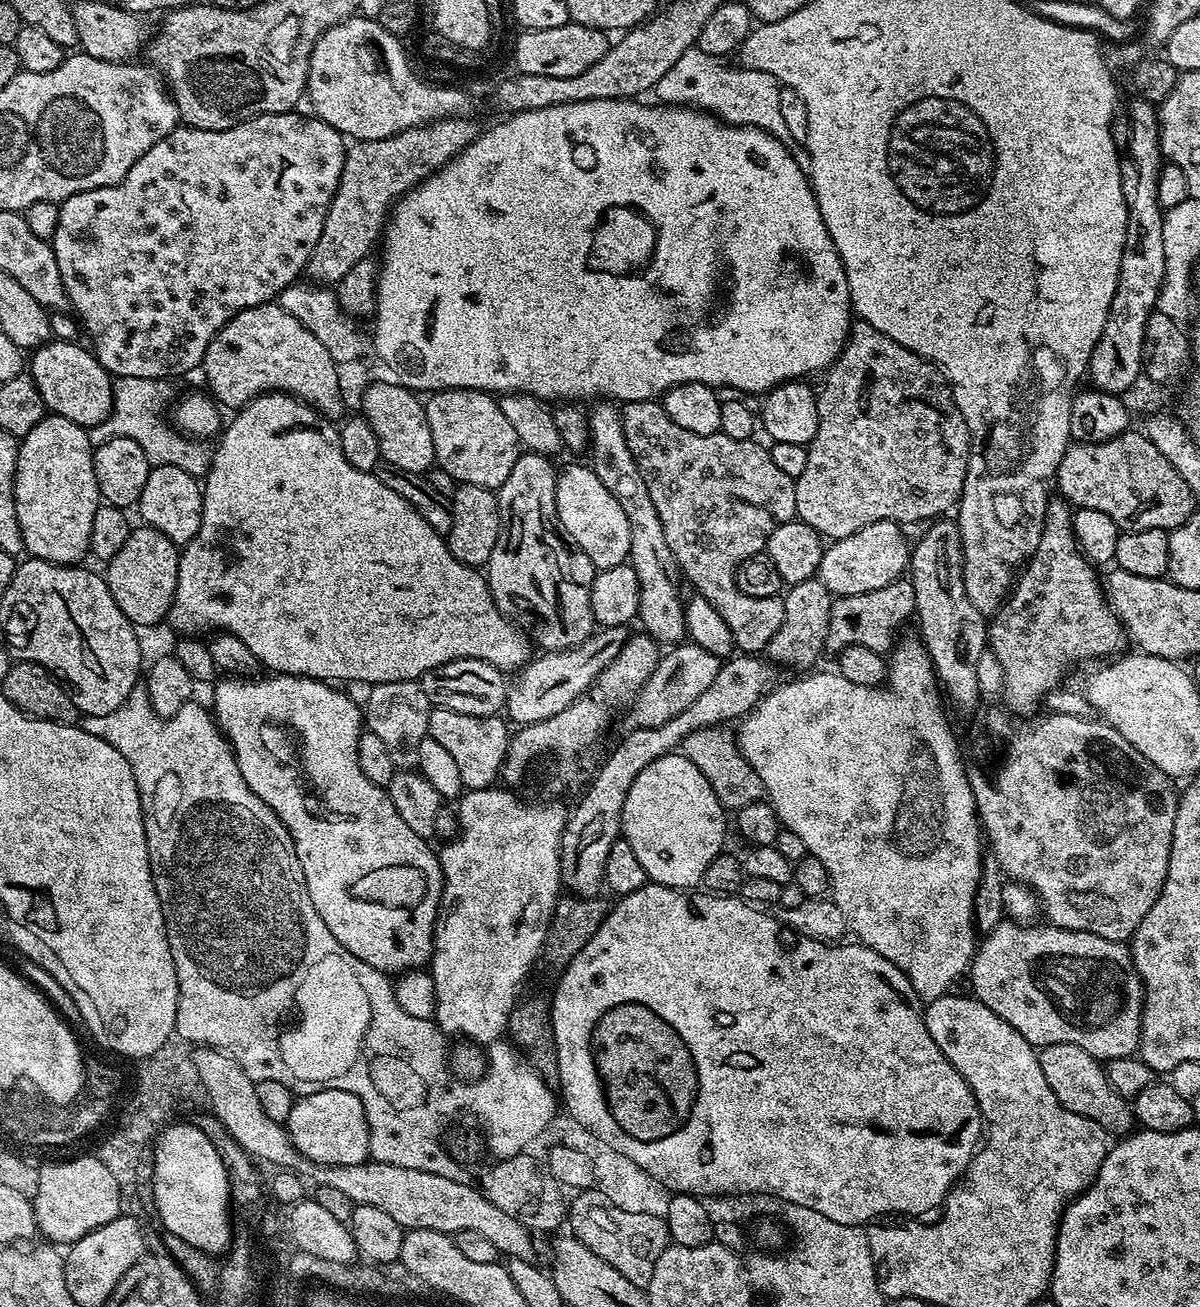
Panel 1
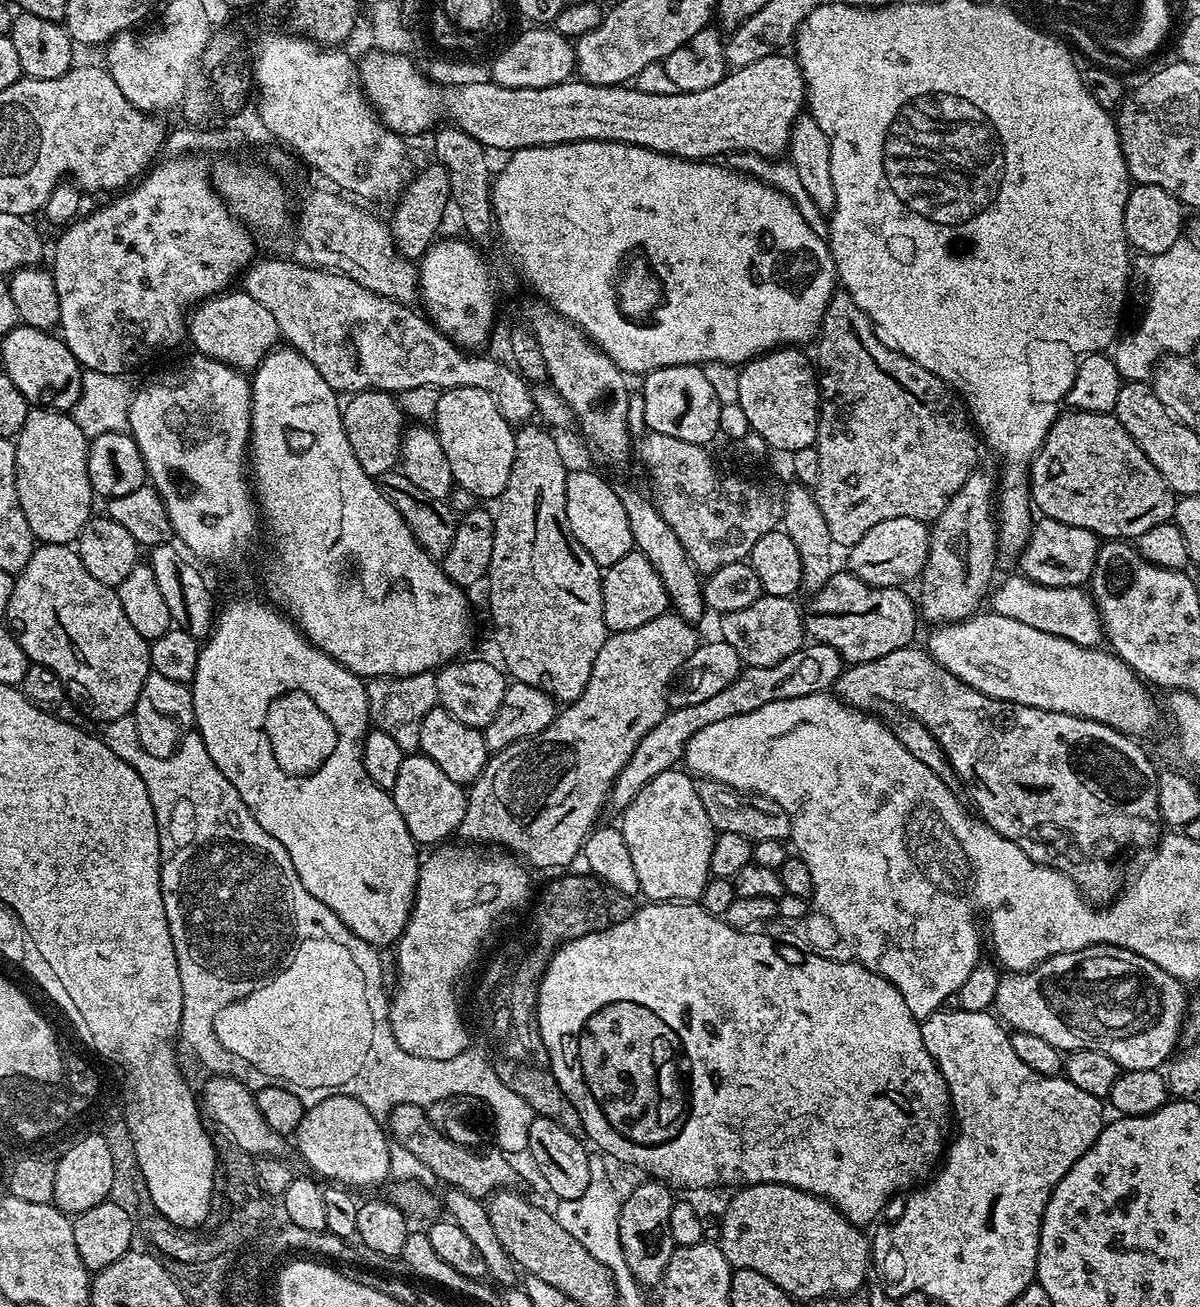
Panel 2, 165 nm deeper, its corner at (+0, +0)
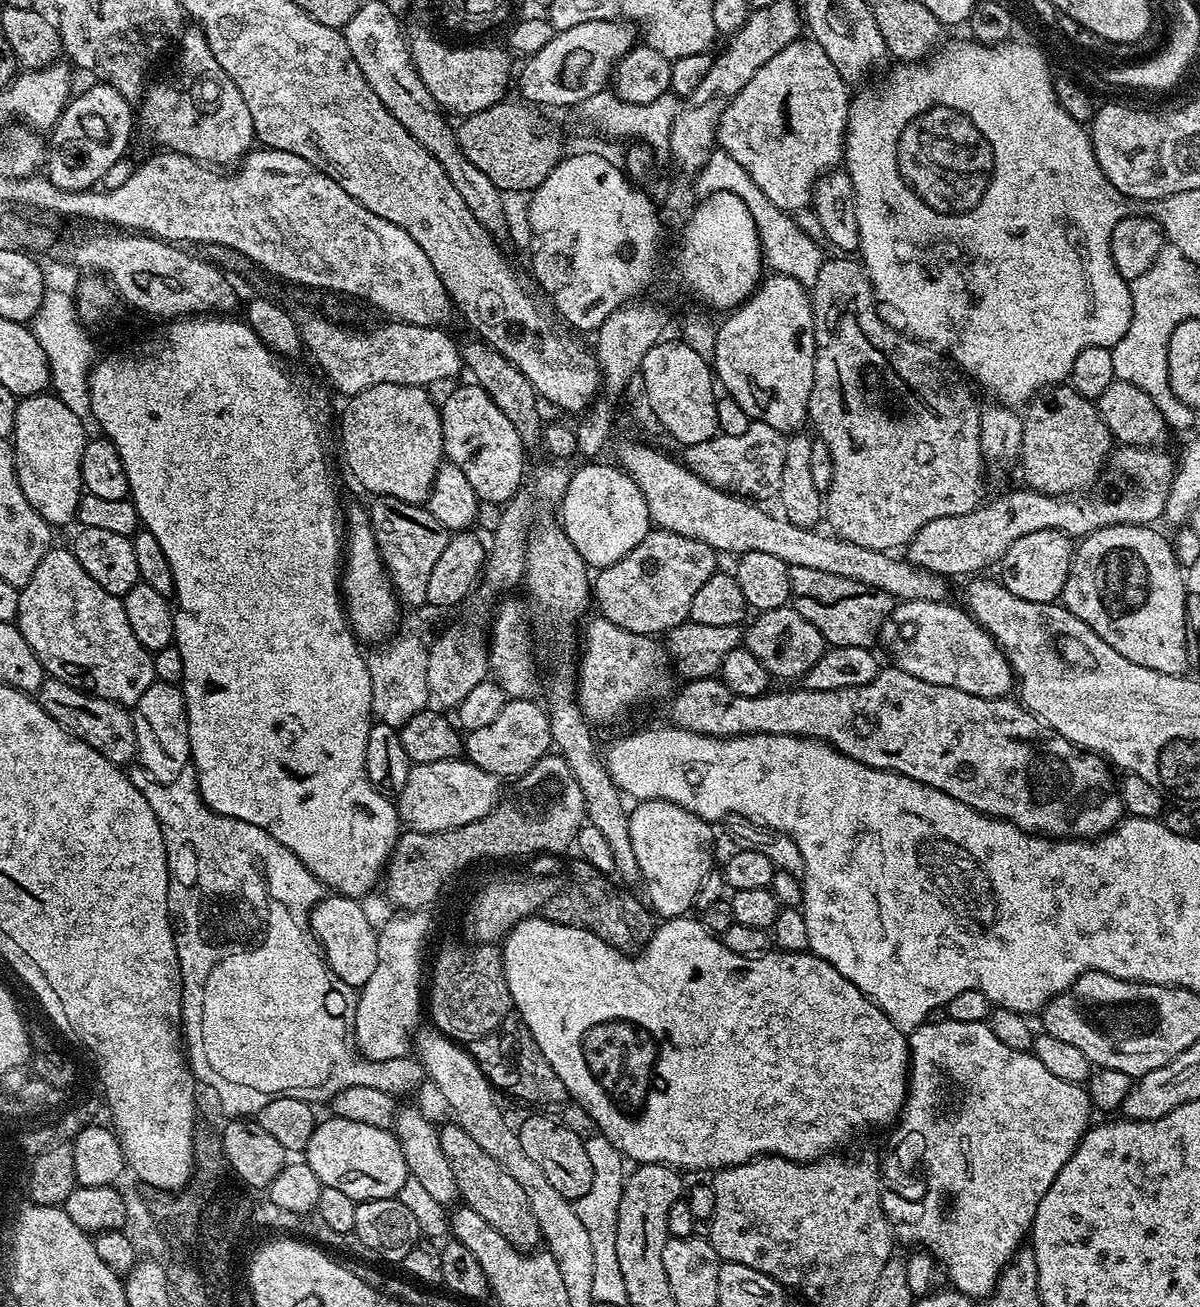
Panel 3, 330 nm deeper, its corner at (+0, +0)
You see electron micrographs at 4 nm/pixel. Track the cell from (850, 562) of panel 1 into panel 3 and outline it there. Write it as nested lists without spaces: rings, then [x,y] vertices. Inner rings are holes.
[[[1120,446],[1115,449],[1107,457],[1106,467],[1103,469],[1102,477],[1104,476],[1105,492],[1101,496],[1096,496],[1091,500],[1088,494],[1073,494],[1070,496],[1048,496],[1044,492],[1036,492],[1033,488],[1027,486],[1020,486],[1017,492],[1008,492],[1005,496],[997,498],[993,504],[985,503],[983,506],[975,508],[972,512],[966,514],[958,514],[957,516],[947,516],[946,518],[934,518],[934,522],[926,522],[926,526],[922,526],[922,530],[918,530],[918,534],[914,534],[914,538],[908,541],[906,545],[906,558],[919,568],[930,570],[934,574],[943,576],[945,578],[953,578],[952,576],[964,576],[969,574],[980,574],[983,568],[988,568],[995,565],[1006,554],[1006,550],[1010,550],[1010,546],[1014,546],[1014,542],[1018,542],[1018,538],[1022,538],[1022,534],[1032,534],[1034,530],[1054,530],[1057,528],[1059,532],[1064,532],[1067,536],[1073,538],[1083,538],[1090,532],[1097,532],[1100,528],[1108,528],[1112,524],[1143,524],[1145,526],[1155,525],[1156,519],[1160,520],[1164,515],[1164,507],[1167,504],[1168,492],[1171,489],[1172,478],[1174,473],[1174,460],[1167,456],[1164,452],[1159,452],[1159,447],[1153,446],[1151,448],[1133,448],[1131,446]]]

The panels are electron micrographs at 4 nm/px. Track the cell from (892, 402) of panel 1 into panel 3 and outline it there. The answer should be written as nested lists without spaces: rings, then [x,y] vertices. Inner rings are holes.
[[[825,259],[818,270],[818,278],[810,290],[810,323],[814,326],[816,357],[814,358],[814,386],[808,394],[808,420],[816,427],[815,435],[830,446],[830,458],[834,458],[834,478],[826,493],[826,524],[833,533],[854,546],[866,546],[870,550],[891,553],[892,548],[903,549],[908,541],[934,518],[946,518],[972,512],[981,507],[980,495],[984,492],[986,465],[980,453],[980,408],[967,388],[965,377],[947,356],[936,351],[931,344],[914,340],[903,332],[892,328],[880,317],[880,308],[876,295],[872,293],[872,284],[868,274],[855,259]]]

